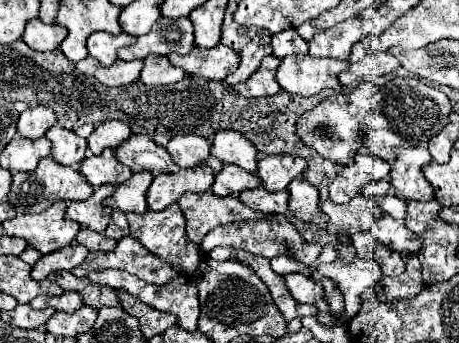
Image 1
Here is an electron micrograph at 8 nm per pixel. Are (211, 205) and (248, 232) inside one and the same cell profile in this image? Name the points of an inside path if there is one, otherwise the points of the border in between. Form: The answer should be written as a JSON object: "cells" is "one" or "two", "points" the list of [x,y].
{"cells":"two","points":[[208,254],[201,249],[201,243],[205,235],[215,229],[215,227],[236,222],[256,222],[264,217]]}

